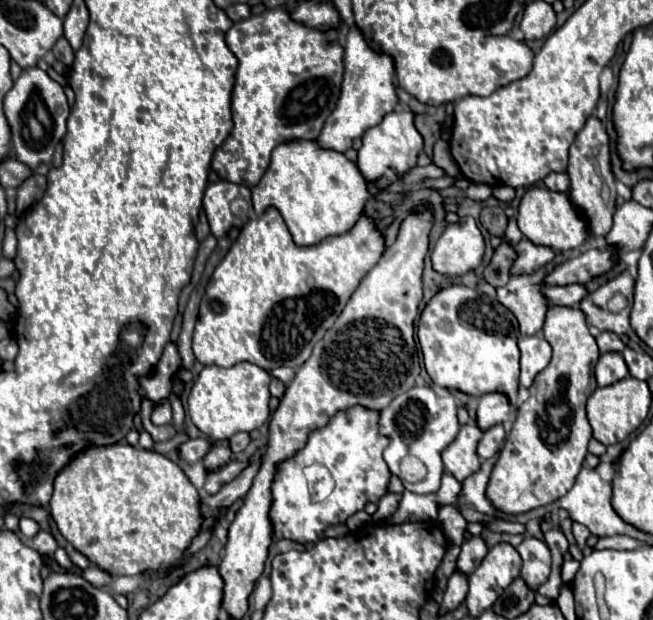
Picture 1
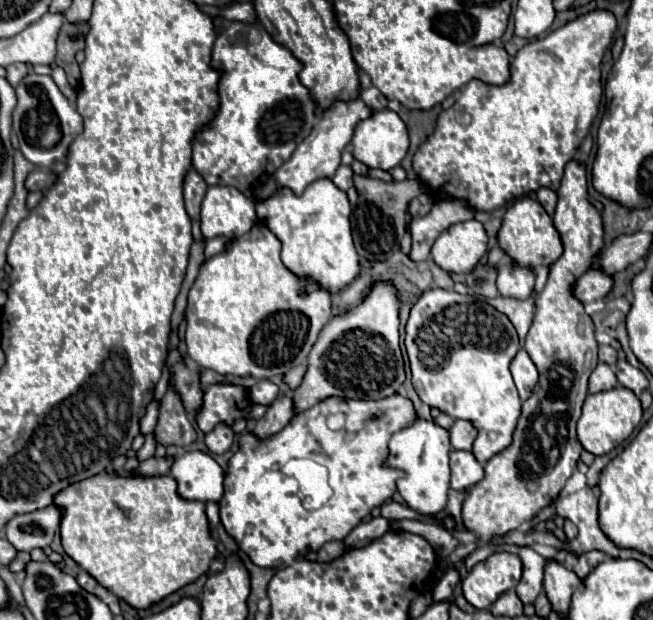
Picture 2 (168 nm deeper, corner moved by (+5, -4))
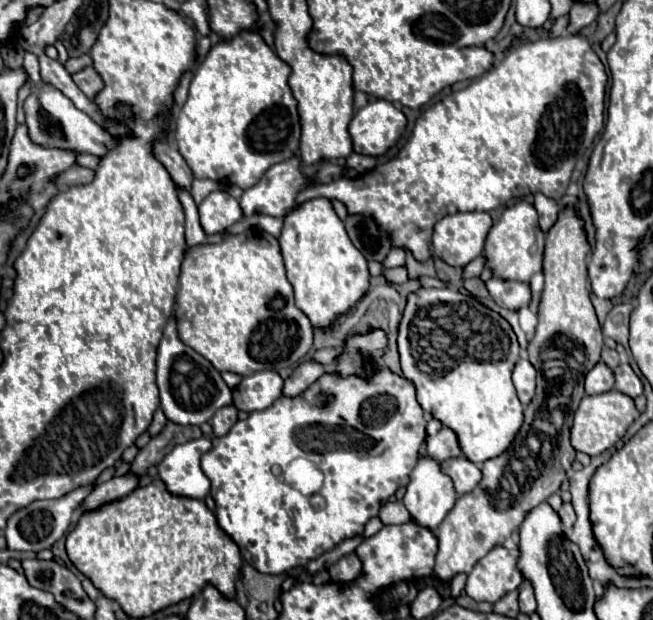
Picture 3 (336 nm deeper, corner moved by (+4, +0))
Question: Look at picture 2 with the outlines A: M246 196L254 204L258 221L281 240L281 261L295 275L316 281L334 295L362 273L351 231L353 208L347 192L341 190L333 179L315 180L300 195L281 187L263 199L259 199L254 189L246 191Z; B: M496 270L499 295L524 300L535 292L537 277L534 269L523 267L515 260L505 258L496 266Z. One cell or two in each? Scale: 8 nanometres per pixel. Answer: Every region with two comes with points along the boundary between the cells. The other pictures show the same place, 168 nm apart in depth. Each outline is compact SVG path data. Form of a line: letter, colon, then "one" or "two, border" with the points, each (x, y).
A: one
B: one

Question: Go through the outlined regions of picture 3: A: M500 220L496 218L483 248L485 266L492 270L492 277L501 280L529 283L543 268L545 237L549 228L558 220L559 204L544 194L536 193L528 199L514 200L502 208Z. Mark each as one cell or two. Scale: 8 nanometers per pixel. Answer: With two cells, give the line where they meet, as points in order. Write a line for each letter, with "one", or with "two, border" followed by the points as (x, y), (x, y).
A: two, border (531, 201), (538, 216), (537, 226), (545, 234)

